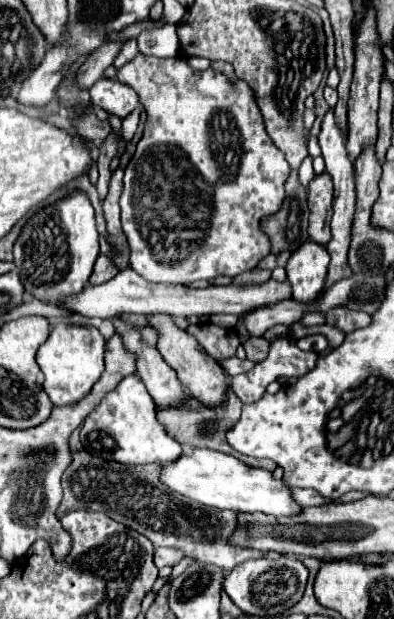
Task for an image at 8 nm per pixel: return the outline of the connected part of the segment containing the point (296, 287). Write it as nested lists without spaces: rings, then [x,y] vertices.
[[[304,242],[298,250],[294,250],[286,264],[292,298],[298,302],[316,300],[324,286],[328,264],[330,256],[326,248],[316,242]]]

